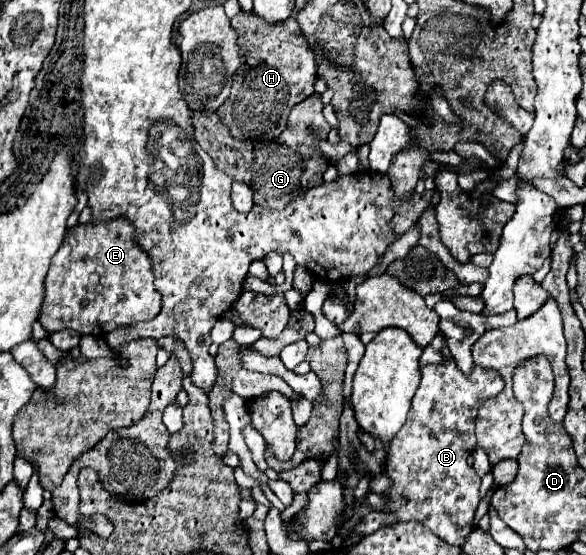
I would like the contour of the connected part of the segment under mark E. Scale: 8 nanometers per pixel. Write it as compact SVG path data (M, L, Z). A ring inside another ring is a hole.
M114 218L108 222L88 222L76 224L66 230L60 250L54 254L50 272L44 282L44 302L40 308L40 324L48 334L60 330L76 330L80 334L108 334L116 328L130 326L142 320L152 320L162 308L162 294L154 286L154 272L152 272L152 258L138 246L134 240L136 228L128 218ZM92 274L98 274L100 280L96 284L96 292L88 290Z

